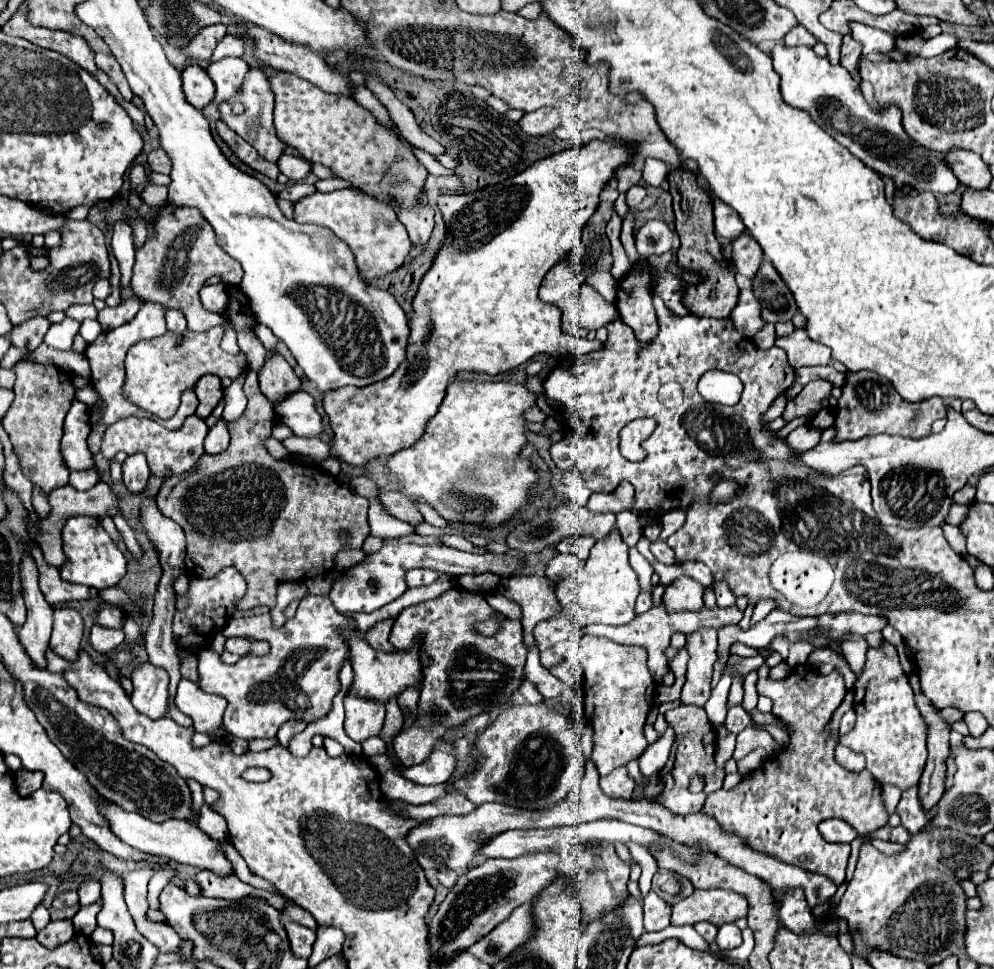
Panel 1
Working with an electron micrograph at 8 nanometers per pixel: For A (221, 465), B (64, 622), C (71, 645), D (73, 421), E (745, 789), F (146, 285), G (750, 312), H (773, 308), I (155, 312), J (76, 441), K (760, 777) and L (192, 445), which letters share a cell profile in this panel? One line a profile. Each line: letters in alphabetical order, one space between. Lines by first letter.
A
B C
D J
E K
F
G
H
I
L

